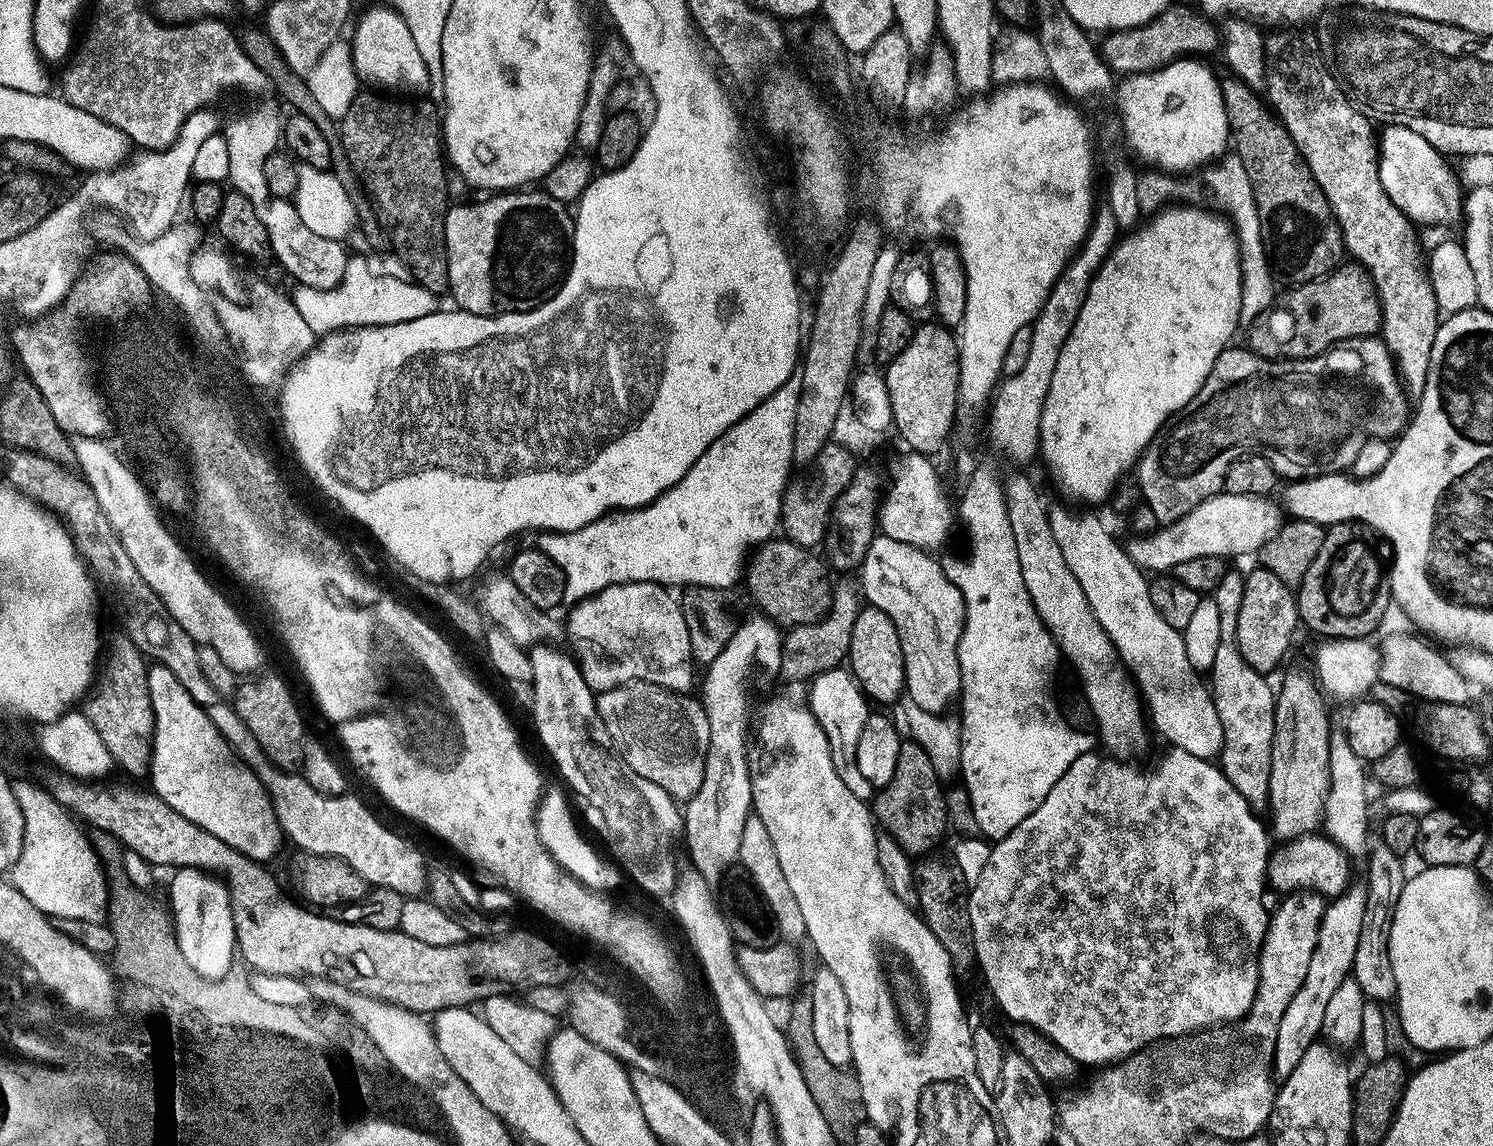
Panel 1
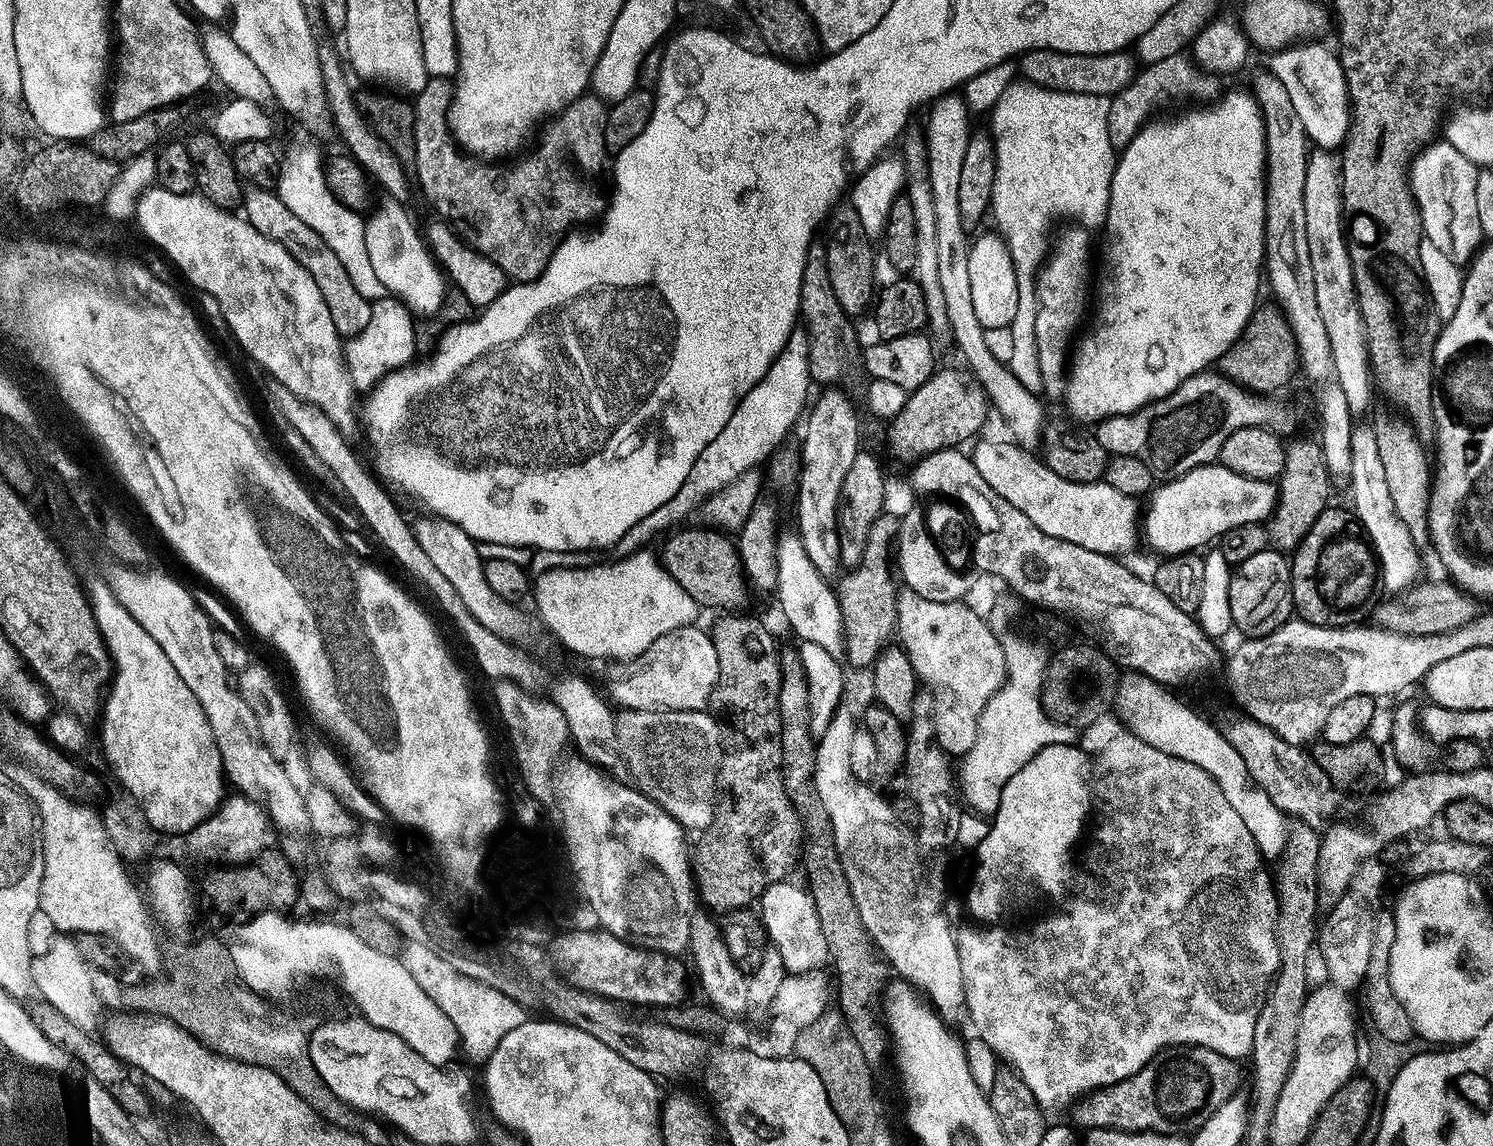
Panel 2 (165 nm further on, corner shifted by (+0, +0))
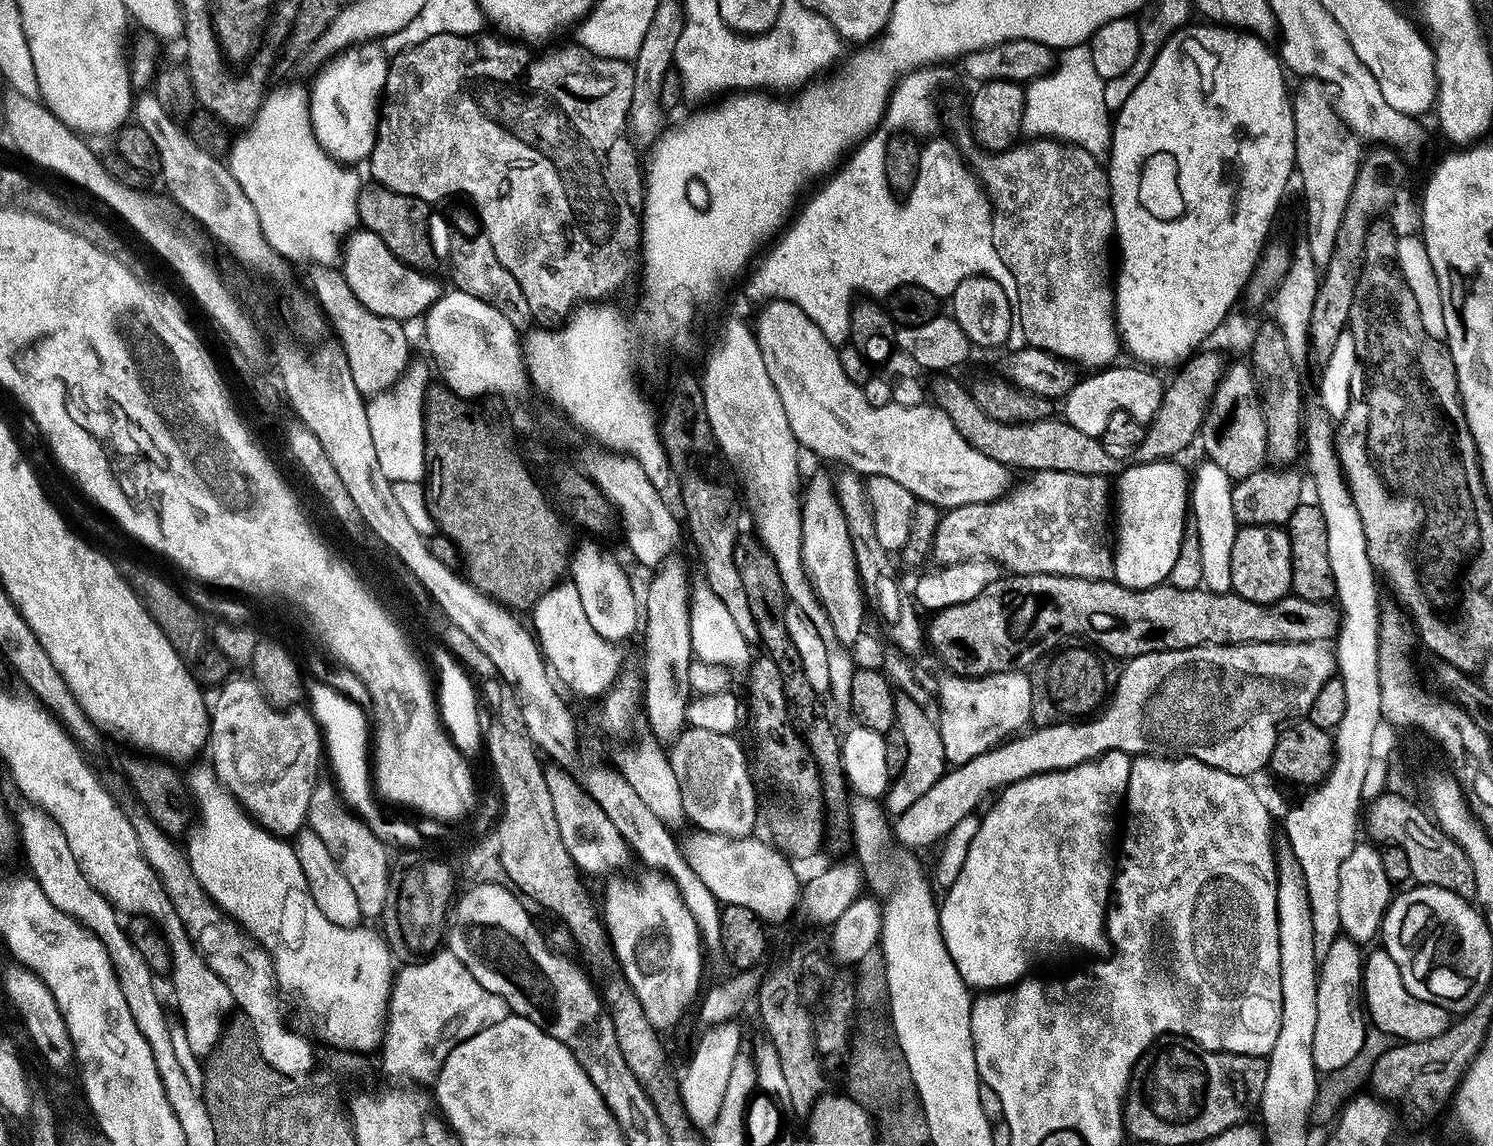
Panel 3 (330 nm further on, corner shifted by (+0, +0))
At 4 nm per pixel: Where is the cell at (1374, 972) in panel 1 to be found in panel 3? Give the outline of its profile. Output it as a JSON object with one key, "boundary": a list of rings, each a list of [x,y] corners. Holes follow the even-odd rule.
{"boundary":[[[1376,946],[1372,953],[1364,956],[1362,999],[1367,1019],[1400,1042],[1434,1040],[1445,1032],[1450,1023],[1450,1014],[1445,1008],[1422,998],[1414,998],[1410,990],[1406,990],[1394,958],[1390,958],[1382,946]]]}

